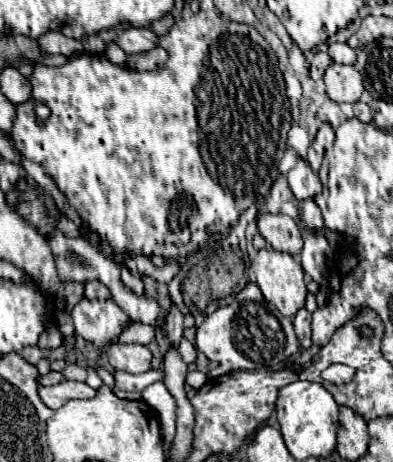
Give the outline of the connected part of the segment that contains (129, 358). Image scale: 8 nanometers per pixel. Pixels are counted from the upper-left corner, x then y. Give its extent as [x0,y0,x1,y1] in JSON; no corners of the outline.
[106,343,152,373]

